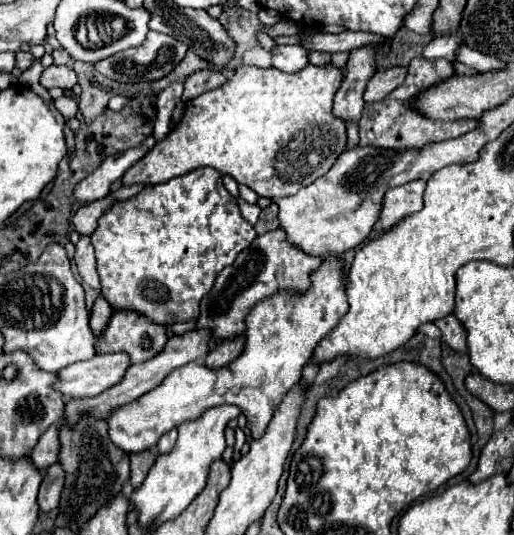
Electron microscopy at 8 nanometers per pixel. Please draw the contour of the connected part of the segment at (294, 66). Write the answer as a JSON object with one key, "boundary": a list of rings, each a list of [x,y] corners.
{"boundary":[[[294,44],[294,46],[274,46],[274,50],[272,50],[272,66],[282,70],[282,72],[294,74],[294,72],[302,70],[308,64],[306,54],[308,52],[298,44]]]}

